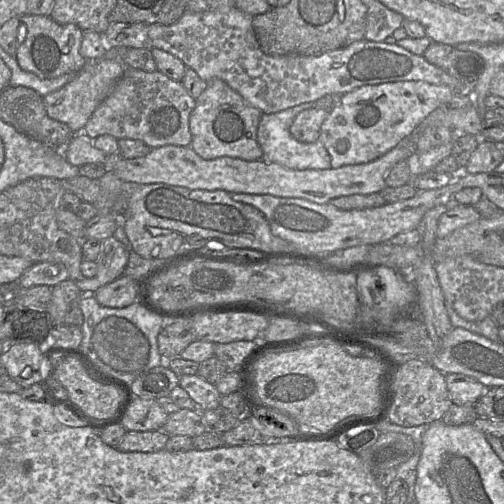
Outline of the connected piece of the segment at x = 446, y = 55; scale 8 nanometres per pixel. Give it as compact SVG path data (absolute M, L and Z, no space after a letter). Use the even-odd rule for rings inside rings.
M432 42L423 56L462 83L473 83L484 67L483 59L478 54L448 44Z

